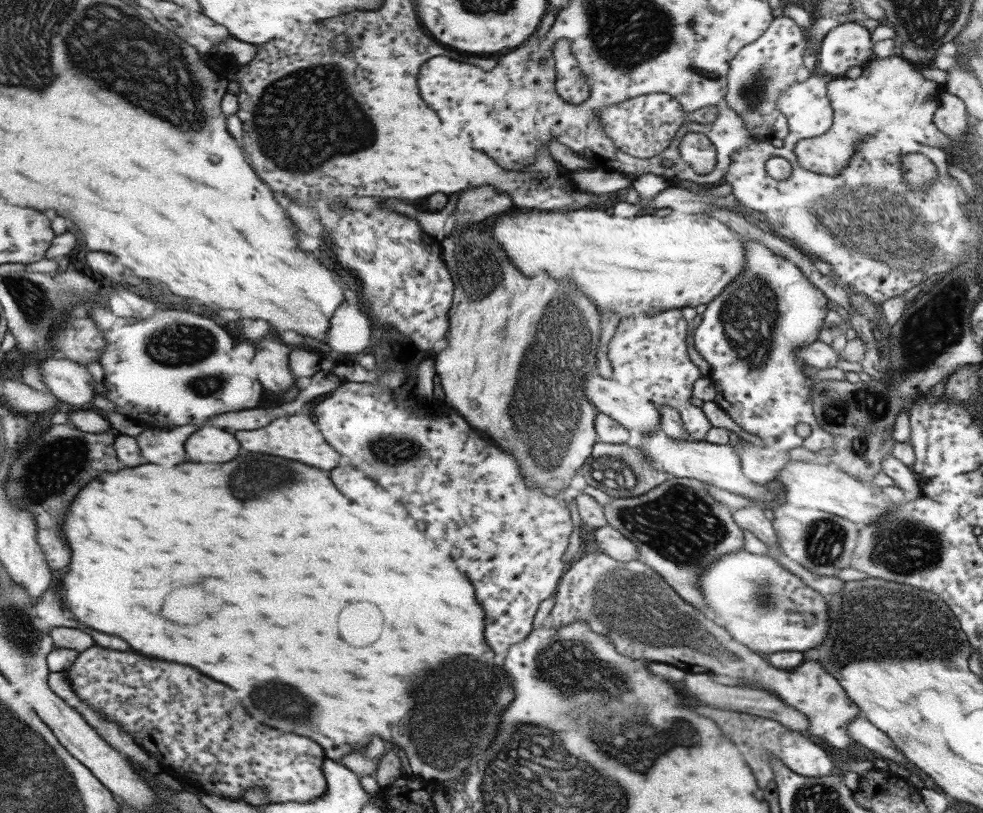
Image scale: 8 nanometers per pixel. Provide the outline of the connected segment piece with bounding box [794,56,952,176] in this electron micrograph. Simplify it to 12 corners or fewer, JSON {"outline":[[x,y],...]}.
{"outline":[[899,56],[827,81],[832,123],[795,143],[838,175],[867,136],[947,150],[936,85]]}

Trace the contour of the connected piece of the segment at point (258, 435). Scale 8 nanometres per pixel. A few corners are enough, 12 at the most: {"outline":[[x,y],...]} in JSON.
{"outline":[[311,418],[233,432],[239,446],[331,470],[339,454]]}

